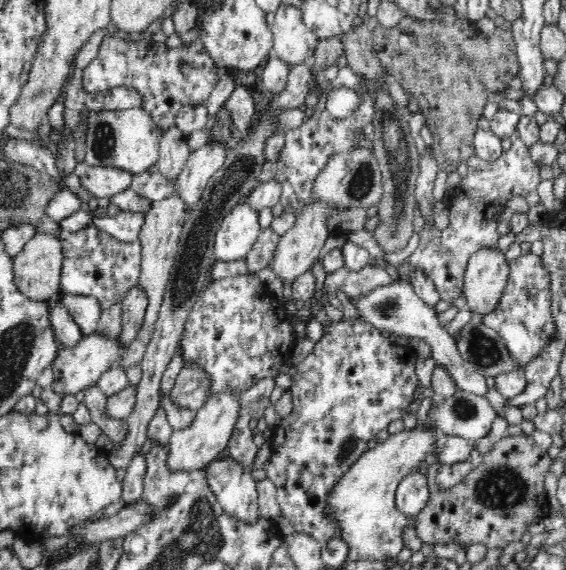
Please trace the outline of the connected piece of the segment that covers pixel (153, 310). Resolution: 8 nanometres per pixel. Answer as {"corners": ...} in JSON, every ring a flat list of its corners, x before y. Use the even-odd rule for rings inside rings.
{"corners":[[174,193,165,200,155,202,153,209,149,210,144,216,143,224,138,236,141,245,140,274,137,287,141,289,148,300,146,313,144,314,144,324,139,332,139,336,131,344,129,350,125,351,119,358,119,365,126,370,129,366,140,363,149,342,151,342,155,330,165,290,170,280,170,272,175,264,175,256,177,254,180,243,180,232,182,231,187,214,185,212,184,202]]}

